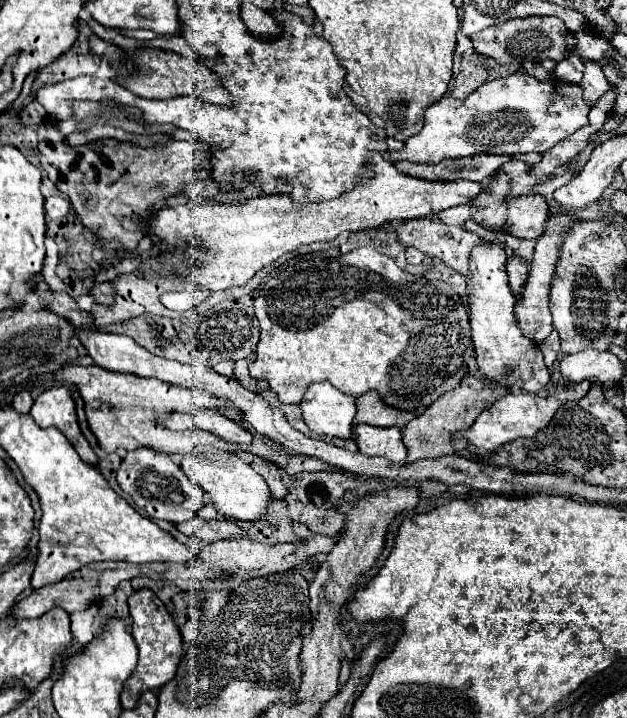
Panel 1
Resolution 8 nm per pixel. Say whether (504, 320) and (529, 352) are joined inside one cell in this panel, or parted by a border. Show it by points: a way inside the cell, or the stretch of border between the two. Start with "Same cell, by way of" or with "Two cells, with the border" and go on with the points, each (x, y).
Same cell, by way of (511, 351), (529, 353)

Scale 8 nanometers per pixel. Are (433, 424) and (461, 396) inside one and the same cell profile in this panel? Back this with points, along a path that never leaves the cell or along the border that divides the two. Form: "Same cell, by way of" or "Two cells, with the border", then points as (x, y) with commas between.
Same cell, by way of (445, 409)

